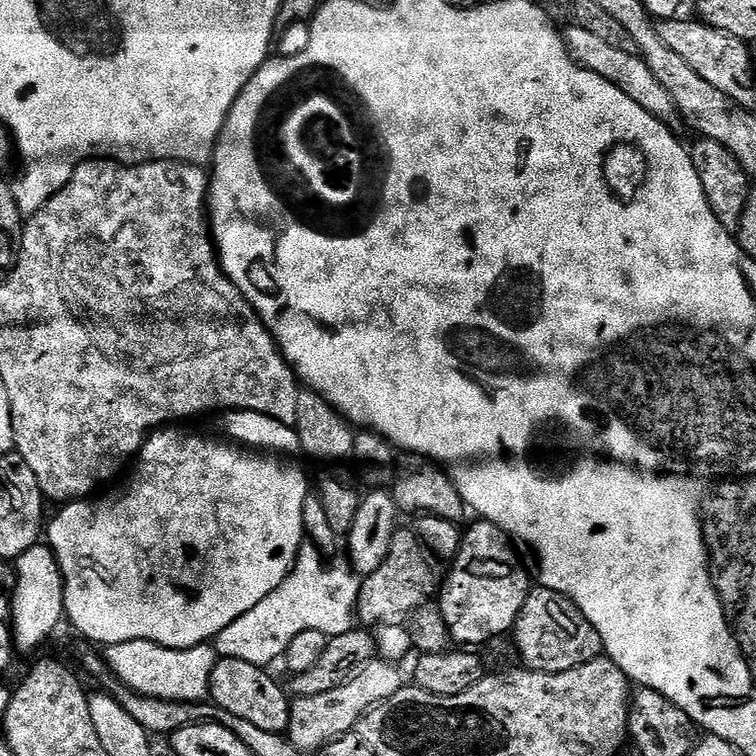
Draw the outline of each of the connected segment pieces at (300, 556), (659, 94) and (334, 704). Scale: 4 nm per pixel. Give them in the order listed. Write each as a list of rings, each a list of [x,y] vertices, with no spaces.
[[[305,542],[300,546],[300,552],[296,556],[296,565],[290,570],[288,577],[254,610],[246,610],[242,618],[230,622],[226,630],[222,630],[214,637],[214,647],[217,657],[238,658],[242,662],[259,664],[261,666],[272,666],[275,660],[279,661],[284,652],[306,630],[318,630],[322,635],[329,638],[336,636],[340,632],[351,632],[354,628],[354,609],[356,607],[356,594],[358,591],[358,580],[347,567],[344,568],[324,568],[325,557],[319,548],[311,542]]]
[[[579,26],[571,27],[568,29],[565,27],[562,35],[565,44],[568,45],[568,51],[578,64],[606,78],[606,82],[619,86],[626,94],[630,94],[630,98],[634,98],[634,102],[638,102],[638,106],[642,106],[642,110],[646,110],[652,116],[657,116],[669,128],[676,130],[681,127],[682,121],[680,112],[676,109],[676,103],[672,101],[666,88],[658,82],[658,78],[654,78],[643,56],[636,52],[617,50],[614,46],[610,46],[610,42],[598,38],[598,34],[590,34],[590,30]]]
[[[373,658],[353,680],[348,680],[342,686],[326,690],[322,694],[314,694],[310,698],[295,697],[292,700],[292,717],[286,733],[288,739],[305,754],[316,754],[330,742],[353,731],[371,708],[377,704],[385,704],[405,687],[406,680],[400,677],[396,668],[399,667],[395,663],[383,658]]]

